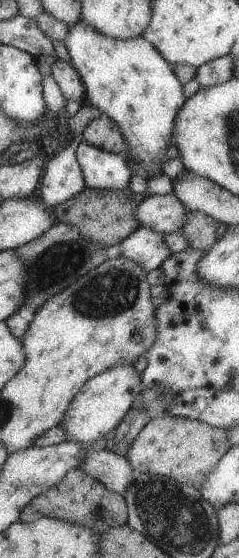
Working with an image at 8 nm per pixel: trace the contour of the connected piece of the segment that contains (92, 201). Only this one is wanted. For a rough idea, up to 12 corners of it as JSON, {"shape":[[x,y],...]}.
{"shape":[[130,189],[95,190],[51,207],[57,223],[112,246],[141,222]]}

